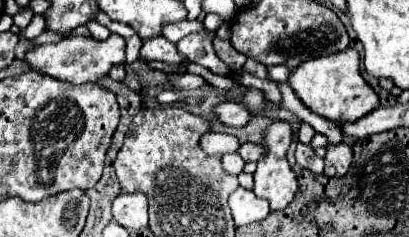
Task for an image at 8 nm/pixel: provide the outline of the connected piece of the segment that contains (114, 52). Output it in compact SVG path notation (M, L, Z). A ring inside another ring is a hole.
M112 33L106 41L96 41L90 37L66 37L58 43L52 45L40 45L24 55L24 59L44 75L52 77L62 77L72 83L88 83L88 81L98 81L100 77L108 75L110 67L114 63L124 63L124 39L116 33Z

